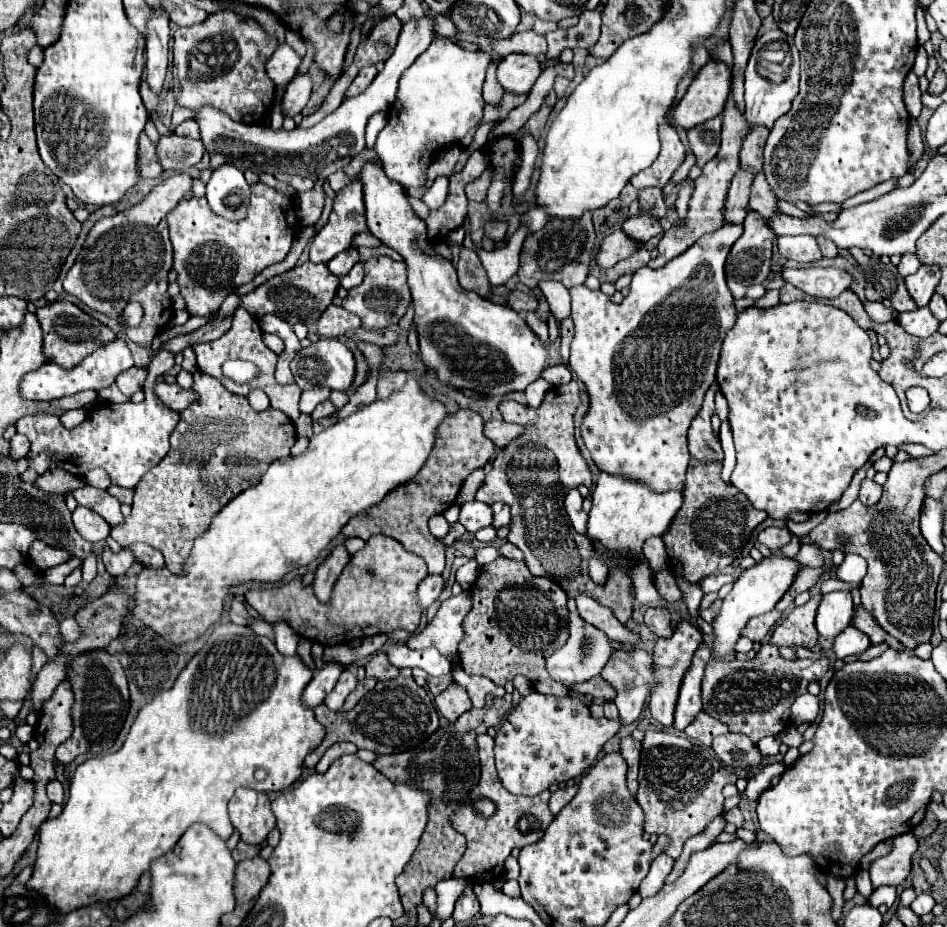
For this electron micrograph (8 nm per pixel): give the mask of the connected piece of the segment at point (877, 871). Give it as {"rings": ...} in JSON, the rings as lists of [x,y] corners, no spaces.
{"rings":[[[903,833],[893,839],[891,853],[875,859],[869,867],[873,889],[881,885],[899,885],[907,879],[911,871],[911,855],[917,851],[917,837],[913,833]]]}

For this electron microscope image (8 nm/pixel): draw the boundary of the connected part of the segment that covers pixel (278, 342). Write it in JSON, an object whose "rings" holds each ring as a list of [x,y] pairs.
{"rings":[[[264,333],[263,341],[274,353],[280,355],[284,348],[283,341],[274,334]]]}

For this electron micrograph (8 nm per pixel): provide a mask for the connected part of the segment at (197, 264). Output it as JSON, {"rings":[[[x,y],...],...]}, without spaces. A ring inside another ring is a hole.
{"rings":[[[261,181],[253,183],[247,219],[239,223],[217,217],[205,197],[181,199],[179,205],[167,215],[167,221],[175,251],[173,269],[177,271],[181,297],[185,299],[189,315],[201,317],[215,313],[227,295],[253,281],[265,267],[283,261],[291,249],[297,233],[295,227],[299,223],[295,197]]]}

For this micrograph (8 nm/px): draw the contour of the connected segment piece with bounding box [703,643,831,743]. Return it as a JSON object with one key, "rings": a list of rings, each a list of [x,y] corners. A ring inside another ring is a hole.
{"rings":[[[763,645],[751,661],[713,661],[703,677],[703,711],[719,717],[731,733],[743,733],[753,743],[767,735],[777,735],[789,725],[791,703],[797,695],[807,693],[807,685],[825,675],[831,667],[827,657],[783,661],[777,645]]]}

